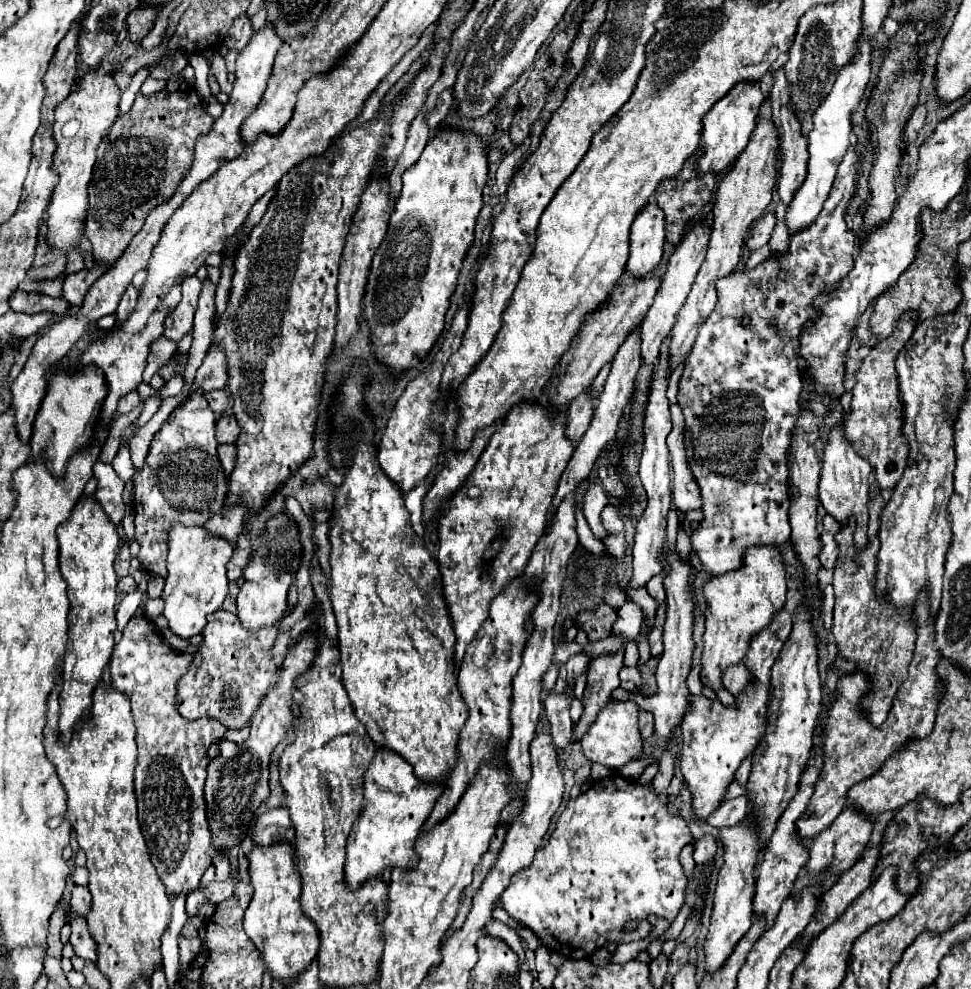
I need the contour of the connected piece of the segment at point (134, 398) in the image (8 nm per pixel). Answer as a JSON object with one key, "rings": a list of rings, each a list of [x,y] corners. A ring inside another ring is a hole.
{"rings":[[[136,391],[124,395],[124,397],[120,399],[120,403],[118,403],[118,415],[132,411],[136,405],[138,405],[138,393],[136,393]]]}

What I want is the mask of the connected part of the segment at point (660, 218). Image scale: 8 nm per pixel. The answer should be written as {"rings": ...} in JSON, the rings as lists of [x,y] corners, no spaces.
{"rings":[[[648,203],[634,219],[630,233],[630,259],[626,265],[628,273],[646,275],[658,265],[664,249],[664,225],[664,213],[656,203]]]}

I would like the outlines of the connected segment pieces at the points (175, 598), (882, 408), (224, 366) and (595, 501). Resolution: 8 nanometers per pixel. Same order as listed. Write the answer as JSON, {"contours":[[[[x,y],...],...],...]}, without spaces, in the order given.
{"contours":[[[[172,525],[168,533],[168,577],[164,587],[166,607],[162,615],[168,619],[168,627],[174,635],[194,637],[200,635],[206,625],[206,615],[218,611],[228,595],[226,563],[230,561],[234,547],[216,535],[210,535],[206,527]]],[[[910,311],[900,317],[890,337],[872,347],[868,357],[856,371],[856,385],[852,389],[850,415],[846,417],[846,437],[854,449],[872,463],[880,489],[894,489],[906,467],[906,441],[902,441],[902,405],[898,405],[898,375],[894,373],[894,357],[910,341],[918,323],[918,313]]],[[[212,345],[206,353],[204,363],[200,365],[192,391],[196,389],[220,389],[228,385],[228,363],[226,363],[226,355],[222,351],[222,347]]],[[[592,483],[592,485],[586,489],[586,493],[584,493],[582,505],[584,505],[586,521],[588,521],[590,529],[592,529],[592,533],[596,535],[596,539],[608,537],[608,533],[606,533],[606,529],[602,527],[602,521],[600,521],[600,511],[606,507],[606,503],[608,503],[608,499],[606,499],[604,489],[602,489],[598,483]]]]}

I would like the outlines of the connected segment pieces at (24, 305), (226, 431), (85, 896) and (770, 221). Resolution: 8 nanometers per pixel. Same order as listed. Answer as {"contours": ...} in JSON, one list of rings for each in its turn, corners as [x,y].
{"contours":[[[[18,289],[14,297],[10,297],[10,309],[20,311],[20,313],[42,313],[42,311],[52,311],[66,315],[70,311],[70,303],[64,299],[54,299],[48,295],[38,295],[38,293],[26,293]]],[[[220,415],[216,419],[216,441],[218,443],[236,443],[238,435],[240,435],[240,427],[234,417]]],[[[74,887],[72,897],[70,897],[70,911],[66,921],[70,923],[72,917],[86,917],[90,911],[90,891],[86,887]]],[[[772,211],[764,213],[758,221],[754,221],[752,235],[750,235],[750,249],[760,249],[762,245],[766,245],[770,241],[774,225],[776,225],[776,215]]]]}

